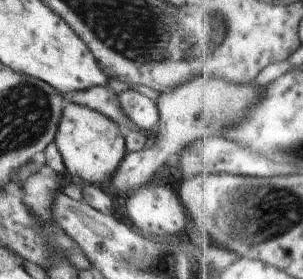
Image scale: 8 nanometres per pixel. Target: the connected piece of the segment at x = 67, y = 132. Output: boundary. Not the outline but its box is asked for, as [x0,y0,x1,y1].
[55,103,127,186]

